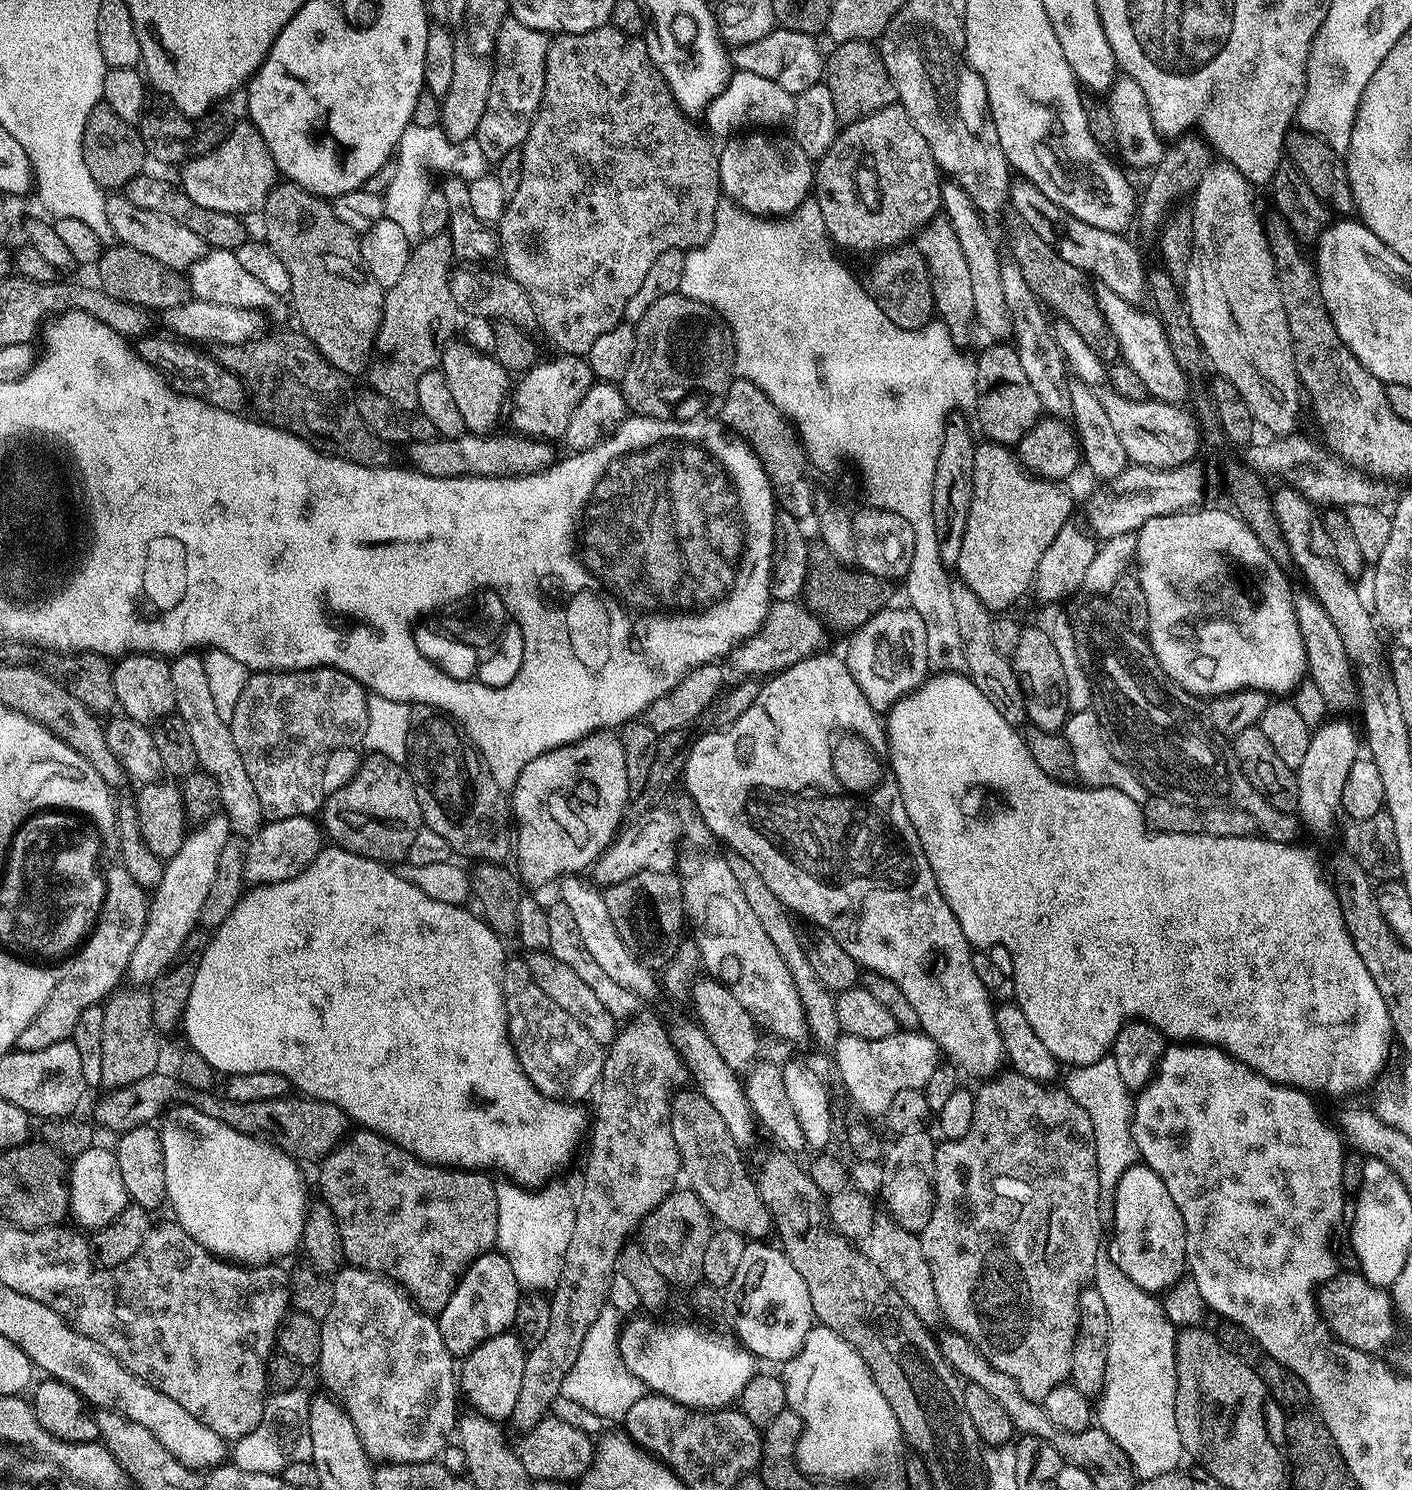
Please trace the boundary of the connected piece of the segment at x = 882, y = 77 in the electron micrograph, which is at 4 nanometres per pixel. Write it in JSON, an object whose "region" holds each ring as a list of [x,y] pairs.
{"region":[[[851,40],[833,47],[832,53],[826,56],[826,83],[830,90],[830,98],[834,98],[834,114],[841,125],[847,126],[882,110],[886,106],[897,103],[896,87],[886,70],[886,62],[882,62],[879,47],[867,40]]]}

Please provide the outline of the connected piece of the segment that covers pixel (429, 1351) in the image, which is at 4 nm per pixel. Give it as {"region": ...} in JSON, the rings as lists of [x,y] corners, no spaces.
{"region":[[[344,1266],[335,1273],[334,1302],[330,1306],[330,1314],[320,1326],[320,1362],[318,1373],[324,1379],[324,1384],[329,1393],[339,1400],[340,1405],[346,1410],[350,1422],[354,1422],[354,1430],[358,1430],[358,1438],[367,1450],[369,1457],[376,1462],[394,1463],[426,1463],[435,1461],[450,1444],[453,1435],[458,1411],[456,1412],[456,1396],[458,1400],[458,1376],[454,1371],[454,1358],[446,1350],[446,1342],[442,1342],[439,1323],[429,1313],[421,1312],[410,1299],[407,1292],[399,1284],[378,1275],[377,1272],[367,1272],[361,1268]]]}

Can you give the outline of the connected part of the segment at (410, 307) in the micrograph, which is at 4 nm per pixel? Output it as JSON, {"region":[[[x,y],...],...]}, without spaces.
{"region":[[[445,233],[430,236],[412,248],[411,256],[406,262],[405,273],[402,274],[398,286],[385,291],[383,302],[383,316],[380,319],[379,330],[374,341],[375,356],[369,360],[366,369],[367,384],[373,391],[394,402],[398,408],[406,413],[413,413],[417,409],[418,380],[430,370],[439,367],[441,354],[445,345],[453,339],[455,328],[460,322],[460,311],[452,300],[449,285],[450,262],[453,263],[452,240]]]}

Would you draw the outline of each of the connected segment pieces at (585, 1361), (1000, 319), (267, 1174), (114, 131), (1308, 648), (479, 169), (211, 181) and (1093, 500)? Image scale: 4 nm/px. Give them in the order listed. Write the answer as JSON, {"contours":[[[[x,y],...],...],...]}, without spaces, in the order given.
{"contours":[[[[605,1306],[594,1326],[590,1326],[590,1334],[586,1334],[586,1342],[582,1342],[578,1362],[570,1366],[570,1374],[566,1374],[566,1382],[562,1382],[560,1391],[560,1395],[570,1398],[570,1402],[578,1402],[578,1406],[598,1414],[605,1422],[619,1421],[630,1410],[630,1406],[638,1402],[638,1398],[646,1395],[644,1385],[628,1372],[620,1357],[617,1337],[621,1327],[620,1313],[611,1306]]],[[[944,182],[940,185],[940,206],[943,215],[954,228],[962,255],[966,258],[970,269],[971,288],[974,293],[974,314],[976,324],[984,327],[992,338],[1008,338],[1012,335],[1010,314],[1007,312],[1005,296],[1002,295],[1000,263],[1001,255],[996,254],[996,246],[988,233],[986,220],[975,208],[974,202],[954,182]]],[[[177,1104],[169,1107],[163,1113],[163,1120],[164,1125],[159,1125],[158,1131],[160,1141],[162,1142],[162,1154],[166,1162],[167,1203],[170,1205],[170,1208],[172,1204],[173,1210],[176,1211],[176,1216],[174,1216],[175,1223],[181,1224],[186,1230],[186,1234],[190,1234],[190,1238],[197,1240],[207,1252],[211,1252],[221,1258],[231,1258],[244,1266],[259,1266],[280,1262],[283,1256],[288,1256],[295,1248],[297,1251],[301,1247],[300,1235],[304,1229],[304,1213],[310,1203],[310,1197],[304,1193],[304,1180],[300,1177],[301,1165],[297,1161],[261,1139],[254,1136],[246,1136],[238,1130],[218,1122],[218,1118],[210,1118],[206,1114],[202,1114],[202,1110],[191,1108],[188,1104]]],[[[97,104],[86,118],[86,130],[82,134],[82,158],[86,162],[86,170],[90,170],[90,178],[94,178],[99,188],[127,189],[134,177],[145,171],[146,153],[139,127],[118,118],[118,114],[114,114],[107,104]]],[[[1307,590],[1297,591],[1293,595],[1292,605],[1298,622],[1298,630],[1302,634],[1306,670],[1310,675],[1311,683],[1316,684],[1318,690],[1322,690],[1322,698],[1333,709],[1350,707],[1356,700],[1354,665],[1348,659],[1346,646],[1342,646],[1342,634],[1338,634],[1338,626],[1334,626],[1334,622],[1330,622],[1330,614],[1326,614],[1326,610],[1322,610],[1322,606]]],[[[409,124],[402,134],[400,147],[394,156],[395,163],[400,163],[392,181],[388,184],[388,192],[383,193],[385,217],[399,224],[404,224],[406,218],[404,212],[415,213],[420,206],[420,199],[426,191],[426,185],[420,181],[420,167],[429,164],[437,168],[443,174],[462,176],[465,178],[478,179],[489,175],[490,162],[486,154],[482,154],[482,146],[478,146],[475,138],[469,138],[463,142],[457,142],[445,134],[443,128],[427,128],[426,126],[414,126]]],[[[250,122],[233,123],[227,136],[206,154],[183,165],[184,193],[206,210],[247,214],[263,209],[264,200],[277,183],[276,163],[258,130]]],[[[1189,462],[1179,468],[1149,468],[1146,464],[1132,464],[1109,486],[1097,487],[1097,492],[1088,500],[1088,516],[1092,519],[1091,527],[1095,535],[1107,538],[1127,532],[1137,533],[1150,518],[1162,518],[1166,514],[1195,509],[1203,501],[1200,499],[1204,496],[1204,482],[1194,465],[1195,463]]]]}

